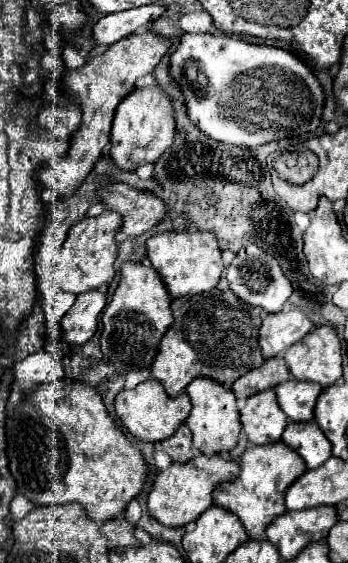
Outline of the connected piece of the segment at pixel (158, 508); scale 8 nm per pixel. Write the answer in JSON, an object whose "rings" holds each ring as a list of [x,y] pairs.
{"rings":[[[199,453],[197,459],[179,463],[173,461],[169,469],[157,473],[153,481],[153,489],[147,499],[149,513],[163,525],[169,527],[183,527],[191,521],[195,521],[205,509],[211,507],[211,493],[217,483],[221,481],[233,481],[239,475],[239,463],[231,459],[223,459],[221,455],[203,455]]]}

